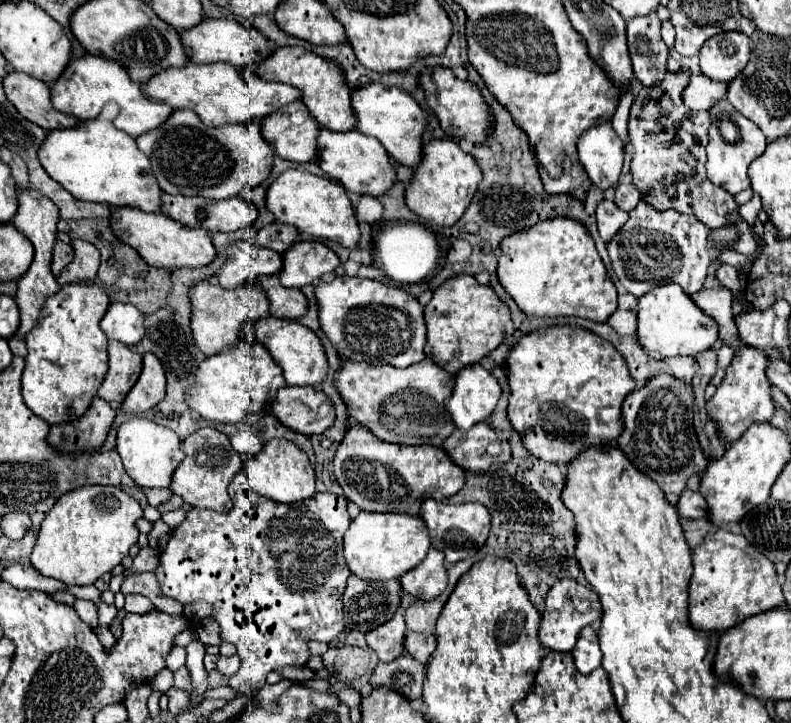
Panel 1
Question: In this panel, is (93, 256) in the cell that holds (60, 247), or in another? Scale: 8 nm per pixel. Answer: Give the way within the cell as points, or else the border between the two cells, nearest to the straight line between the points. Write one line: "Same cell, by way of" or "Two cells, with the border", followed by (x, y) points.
Two cells, with the border (55, 276), (58, 276), (62, 272), (62, 269), (66, 265), (69, 265), (70, 261), (72, 261), (72, 259), (74, 258), (74, 248), (71, 245)

